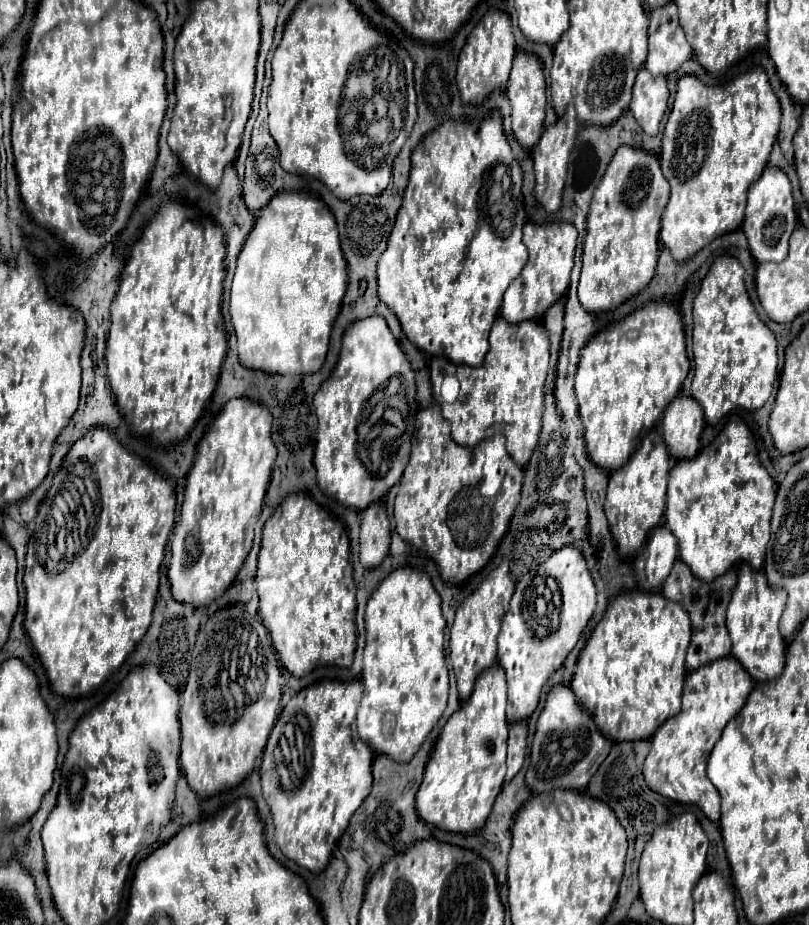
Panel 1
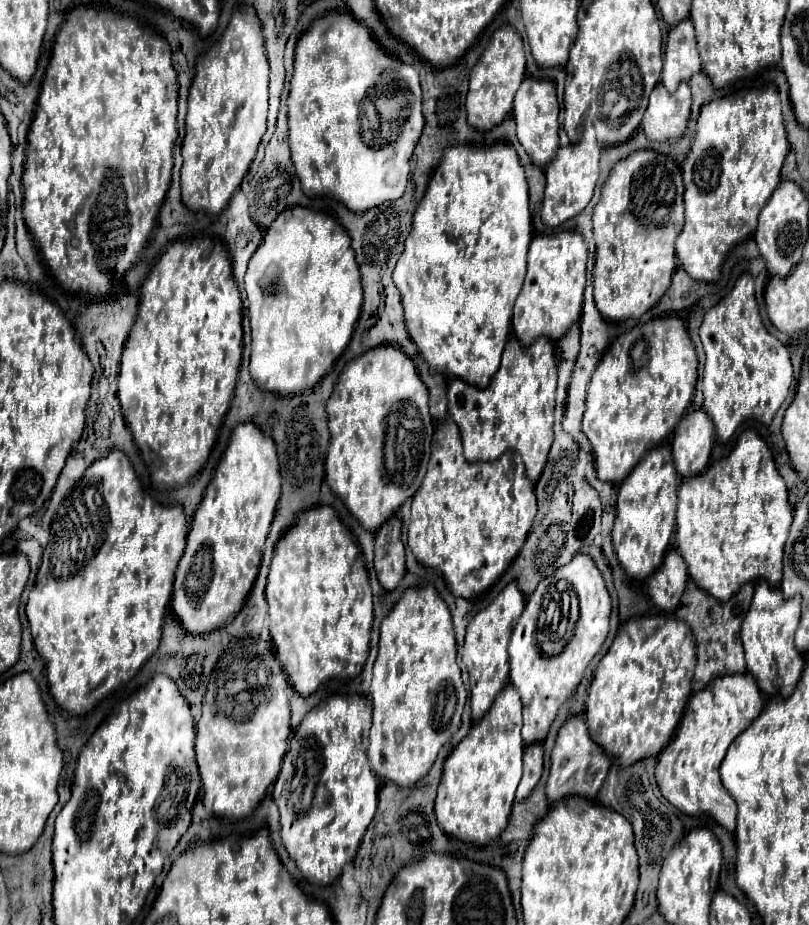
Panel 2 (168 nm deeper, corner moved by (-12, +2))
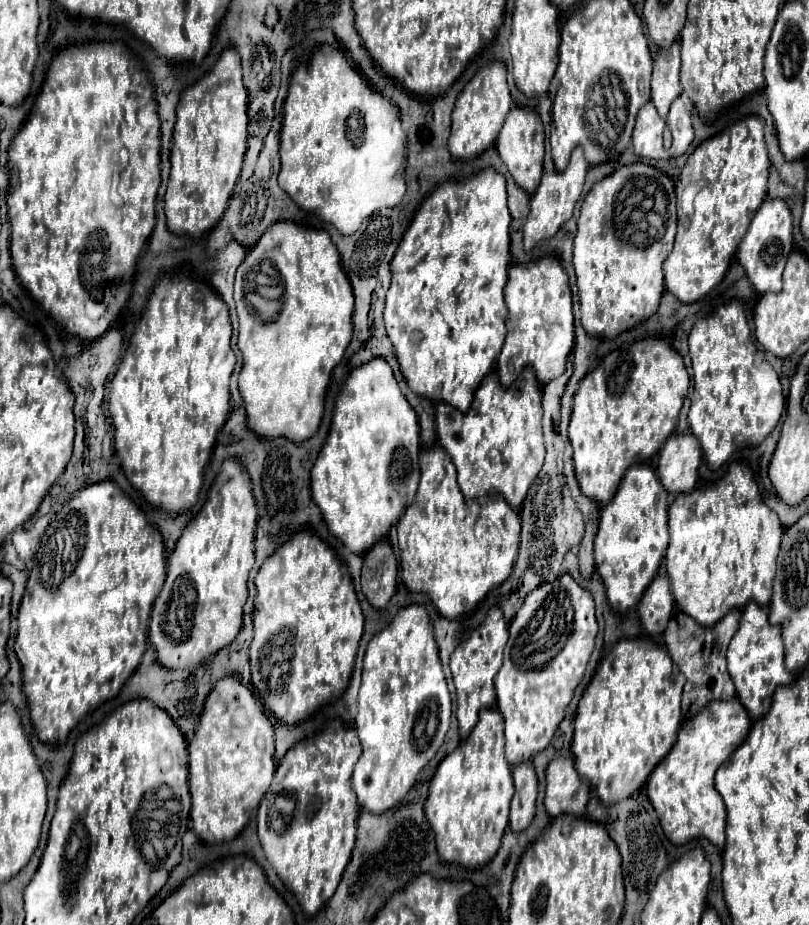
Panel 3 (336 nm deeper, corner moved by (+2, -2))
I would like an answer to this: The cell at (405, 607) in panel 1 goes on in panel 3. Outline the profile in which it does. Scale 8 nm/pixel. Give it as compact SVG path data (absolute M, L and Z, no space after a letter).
M412 603L408 607L398 609L390 625L372 637L364 655L362 685L358 695L358 715L354 719L362 743L362 755L352 773L352 787L364 811L382 813L404 799L404 795L416 783L418 773L440 749L444 735L450 727L450 717L452 717L452 699L450 691L446 689L446 679L440 667L434 629L426 613L426 607Z

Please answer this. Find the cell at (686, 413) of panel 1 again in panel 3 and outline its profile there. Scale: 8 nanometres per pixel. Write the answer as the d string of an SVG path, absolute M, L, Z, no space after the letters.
M692 433L672 435L658 455L658 479L668 493L692 491L698 481L702 447Z

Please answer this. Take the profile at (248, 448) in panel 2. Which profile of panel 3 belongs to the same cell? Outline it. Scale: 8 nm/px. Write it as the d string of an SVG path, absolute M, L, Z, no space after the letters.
M226 459L200 513L184 527L170 559L164 589L150 617L148 637L164 667L190 667L230 645L242 627L246 581L254 563L256 499L252 479L238 459Z

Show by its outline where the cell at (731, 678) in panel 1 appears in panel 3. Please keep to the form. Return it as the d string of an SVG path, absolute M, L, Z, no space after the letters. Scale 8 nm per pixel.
M738 697L710 701L694 717L686 719L678 731L670 753L654 767L646 781L646 795L652 801L666 837L674 845L706 837L718 849L726 841L726 809L714 789L714 771L732 755L734 747L750 731L750 715Z

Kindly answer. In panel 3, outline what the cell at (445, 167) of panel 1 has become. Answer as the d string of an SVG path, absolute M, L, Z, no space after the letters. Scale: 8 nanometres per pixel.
M492 167L464 181L440 183L414 213L390 265L392 285L386 295L384 325L394 345L400 371L418 395L468 411L480 381L494 367L506 337L504 287L512 263L510 221L506 179Z

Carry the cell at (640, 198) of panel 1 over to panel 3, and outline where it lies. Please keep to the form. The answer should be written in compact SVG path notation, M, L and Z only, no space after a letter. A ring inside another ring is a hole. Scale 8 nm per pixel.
M646 163L622 165L602 181L594 183L586 195L580 217L578 233L574 239L574 269L578 277L580 315L588 335L616 337L618 333L634 327L656 313L660 297L664 293L662 263L672 251L676 237L676 199L674 181L660 169ZM602 223L608 223L608 235L602 237Z

